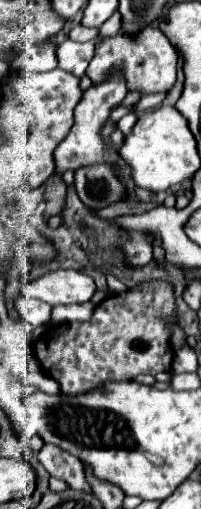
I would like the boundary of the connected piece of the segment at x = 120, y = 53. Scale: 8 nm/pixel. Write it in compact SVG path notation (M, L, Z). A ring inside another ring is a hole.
M146 27L136 37L128 37L118 33L112 39L106 39L98 51L92 63L88 65L88 75L94 83L100 83L108 71L110 65L124 65L124 77L128 83L128 91L138 89L144 93L158 93L158 91L170 91L176 83L176 71L178 71L178 51L176 47L166 39L166 35L158 27Z

